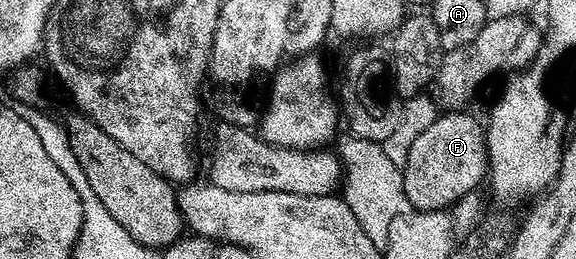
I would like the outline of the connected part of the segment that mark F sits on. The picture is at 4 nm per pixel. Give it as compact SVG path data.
M468 110L450 111L438 114L434 123L428 125L419 137L415 138L407 153L407 161L401 168L403 189L414 211L445 211L452 208L464 194L471 193L481 187L487 179L489 151L485 147L485 127Z

